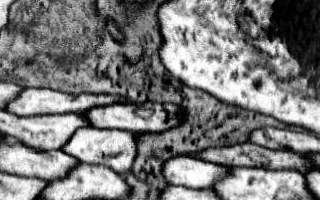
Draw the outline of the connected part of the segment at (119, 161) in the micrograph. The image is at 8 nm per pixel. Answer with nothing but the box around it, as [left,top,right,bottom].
[62,127,136,173]

